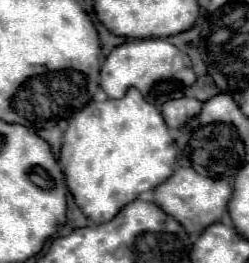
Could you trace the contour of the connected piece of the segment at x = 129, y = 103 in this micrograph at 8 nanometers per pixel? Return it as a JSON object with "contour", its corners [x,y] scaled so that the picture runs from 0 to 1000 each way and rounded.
{"contour":[[[514,338],[490,376],[426,376],[410,392],[369,384],[329,422],[313,422],[281,452],[241,582],[241,627],[257,643],[265,696],[297,741],[297,764],[378,848],[442,840],[506,772],[538,764],[562,734],[618,719],[635,696],[659,696],[691,665],[699,620],[707,551],[643,422],[610,392],[586,392],[546,338]]]}

